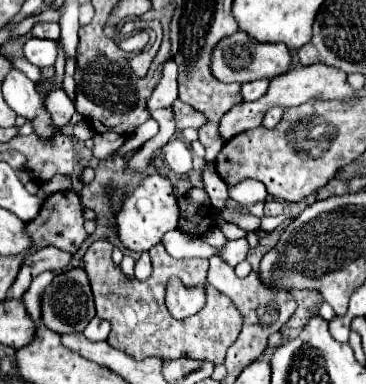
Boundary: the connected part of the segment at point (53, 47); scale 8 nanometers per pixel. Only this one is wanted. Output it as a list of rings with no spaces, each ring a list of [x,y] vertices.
[[[32,37],[24,45],[24,55],[32,65],[36,65],[40,69],[52,67],[56,63],[56,57],[58,57],[58,43]]]

